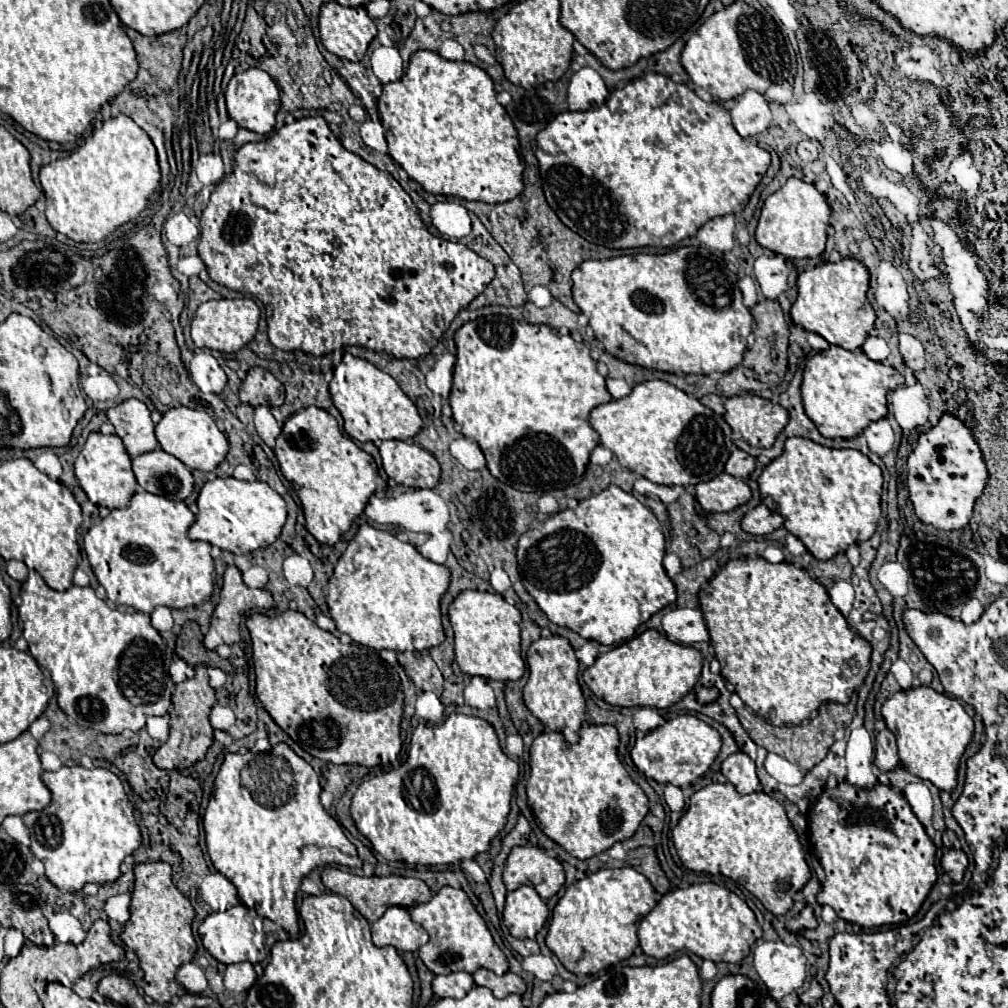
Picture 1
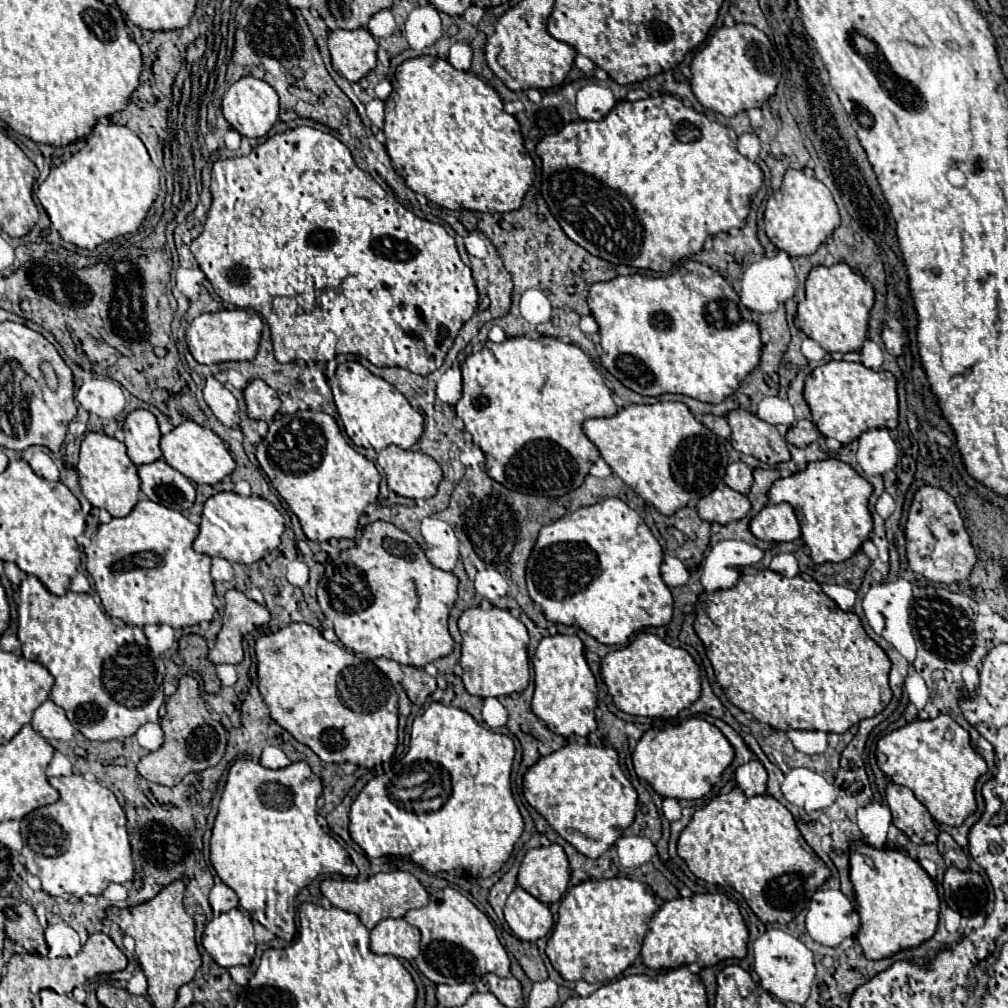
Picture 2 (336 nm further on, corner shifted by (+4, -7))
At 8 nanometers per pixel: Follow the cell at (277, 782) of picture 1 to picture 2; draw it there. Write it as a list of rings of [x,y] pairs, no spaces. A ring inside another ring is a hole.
[[[240,759],[230,767],[222,799],[218,805],[216,823],[210,839],[210,861],[218,877],[236,891],[240,907],[250,913],[254,921],[264,925],[276,937],[292,942],[296,933],[294,899],[300,889],[310,885],[322,873],[336,873],[356,877],[358,869],[348,859],[344,847],[328,833],[322,831],[317,821],[317,801],[322,795],[322,783],[312,773],[308,763],[298,761],[284,769],[266,769],[254,761]]]

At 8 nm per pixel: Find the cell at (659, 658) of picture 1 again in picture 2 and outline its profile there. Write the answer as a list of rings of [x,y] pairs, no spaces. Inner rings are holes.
[[[638,633],[634,641],[628,643],[624,649],[608,653],[600,665],[602,665],[602,679],[608,687],[608,693],[614,697],[614,705],[628,715],[672,719],[700,697],[700,669],[692,659],[692,655],[680,647],[664,643],[658,635],[652,633]]]

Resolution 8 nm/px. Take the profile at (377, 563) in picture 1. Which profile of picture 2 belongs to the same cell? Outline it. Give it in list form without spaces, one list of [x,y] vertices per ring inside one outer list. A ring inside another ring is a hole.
[[[374,521],[362,529],[362,537],[356,547],[340,553],[336,561],[330,561],[324,577],[318,585],[318,603],[326,619],[334,625],[340,643],[354,653],[368,659],[386,657],[400,665],[424,667],[440,657],[452,653],[454,639],[448,633],[448,615],[458,597],[458,579],[434,567],[424,549],[402,529],[386,521]]]

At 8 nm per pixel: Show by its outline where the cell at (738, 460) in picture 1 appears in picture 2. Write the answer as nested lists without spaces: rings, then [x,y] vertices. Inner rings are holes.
[[[730,463],[726,467],[726,477],[724,477],[724,483],[728,487],[732,487],[734,491],[746,495],[754,483],[754,477],[752,477],[752,467],[748,467],[746,463]]]

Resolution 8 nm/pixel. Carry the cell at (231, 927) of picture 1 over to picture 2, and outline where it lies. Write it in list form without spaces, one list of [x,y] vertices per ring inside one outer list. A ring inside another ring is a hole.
[[[230,909],[214,917],[206,923],[202,945],[220,967],[248,967],[256,949],[250,915],[240,909]]]

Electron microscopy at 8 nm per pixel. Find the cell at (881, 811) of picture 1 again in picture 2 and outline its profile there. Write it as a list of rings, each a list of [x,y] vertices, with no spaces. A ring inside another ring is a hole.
[[[858,843],[850,855],[850,879],[856,891],[862,927],[856,935],[866,959],[886,959],[904,949],[920,947],[936,933],[940,899],[936,883],[922,871],[920,863],[898,849],[874,849]]]

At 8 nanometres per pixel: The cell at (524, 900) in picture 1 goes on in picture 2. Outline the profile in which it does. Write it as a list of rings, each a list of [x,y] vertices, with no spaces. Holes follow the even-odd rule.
[[[516,887],[508,895],[506,907],[504,907],[504,917],[518,939],[532,941],[532,943],[538,941],[540,937],[548,935],[548,931],[552,929],[552,923],[554,923],[548,905],[544,905],[542,901],[532,897],[522,887]]]

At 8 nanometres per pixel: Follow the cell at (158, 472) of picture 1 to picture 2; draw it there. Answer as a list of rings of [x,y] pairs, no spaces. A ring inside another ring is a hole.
[[[164,459],[140,465],[138,475],[142,479],[142,493],[150,501],[176,511],[188,511],[194,505],[196,489],[192,481],[172,469]]]

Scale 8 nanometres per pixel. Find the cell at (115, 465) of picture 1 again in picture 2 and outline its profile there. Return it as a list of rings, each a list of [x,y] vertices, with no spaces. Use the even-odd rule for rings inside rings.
[[[88,433],[80,445],[78,461],[80,487],[84,497],[98,509],[106,509],[112,517],[126,517],[138,503],[140,477],[136,465],[126,455],[126,445],[102,433]]]

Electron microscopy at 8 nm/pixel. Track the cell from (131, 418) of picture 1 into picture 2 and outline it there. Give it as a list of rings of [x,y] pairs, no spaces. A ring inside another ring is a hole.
[[[136,409],[124,421],[124,443],[128,449],[128,457],[134,465],[154,463],[162,457],[160,451],[160,429],[156,417],[150,411]]]

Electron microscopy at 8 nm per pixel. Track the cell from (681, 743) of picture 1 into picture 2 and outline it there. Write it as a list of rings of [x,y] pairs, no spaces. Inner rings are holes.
[[[692,717],[666,728],[652,727],[638,741],[632,763],[640,779],[652,785],[660,797],[674,799],[700,799],[704,797],[722,777],[726,767],[734,759],[734,749],[718,727],[706,719]]]

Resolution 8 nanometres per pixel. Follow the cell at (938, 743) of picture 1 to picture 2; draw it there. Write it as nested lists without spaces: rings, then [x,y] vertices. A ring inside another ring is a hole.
[[[948,715],[928,721],[916,719],[888,733],[876,745],[876,759],[880,771],[892,783],[908,787],[938,823],[960,827],[976,811],[974,787],[988,767],[982,755],[970,745],[970,733]]]

